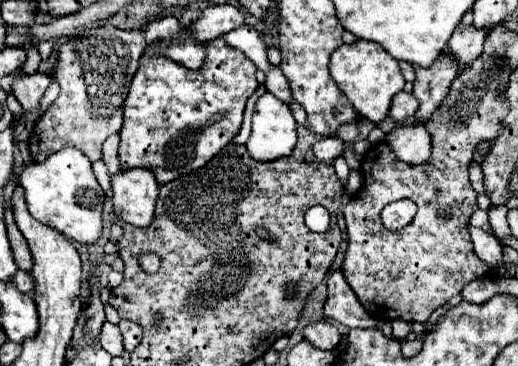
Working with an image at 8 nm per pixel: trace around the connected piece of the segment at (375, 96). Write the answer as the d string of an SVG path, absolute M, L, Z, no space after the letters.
M360 39L354 45L342 45L332 53L330 73L338 83L338 87L344 91L344 95L348 97L348 101L354 105L356 113L374 125L386 119L392 97L400 93L406 83L400 73L398 61L394 57L382 51L378 43L360 41Z

